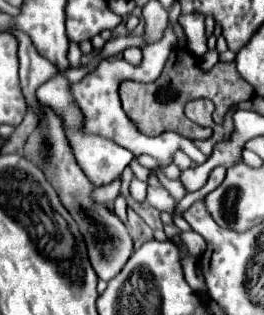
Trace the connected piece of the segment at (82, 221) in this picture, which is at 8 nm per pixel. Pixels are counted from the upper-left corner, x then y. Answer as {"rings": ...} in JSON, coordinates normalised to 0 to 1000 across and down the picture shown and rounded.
{"rings":[[[155,330],[163,349],[163,375],[140,394],[140,406],[110,425],[95,463],[87,463],[87,495],[102,508],[117,508],[133,527],[155,533],[155,546],[170,552],[170,565],[186,571],[186,584],[216,603],[231,648],[261,667],[261,679],[277,686],[277,698],[292,705],[322,775],[330,775],[330,800],[337,800],[337,825],[345,844],[360,857],[360,870],[413,895],[428,876],[443,876],[466,844],[481,838],[481,825],[504,806],[504,756],[489,743],[489,724],[473,705],[458,705],[458,692],[405,654],[405,648],[360,648],[352,641],[352,578],[322,559],[322,546],[299,533],[269,457],[254,444],[246,425],[246,400],[239,400],[239,375],[216,368],[216,356],[170,330]]]}

